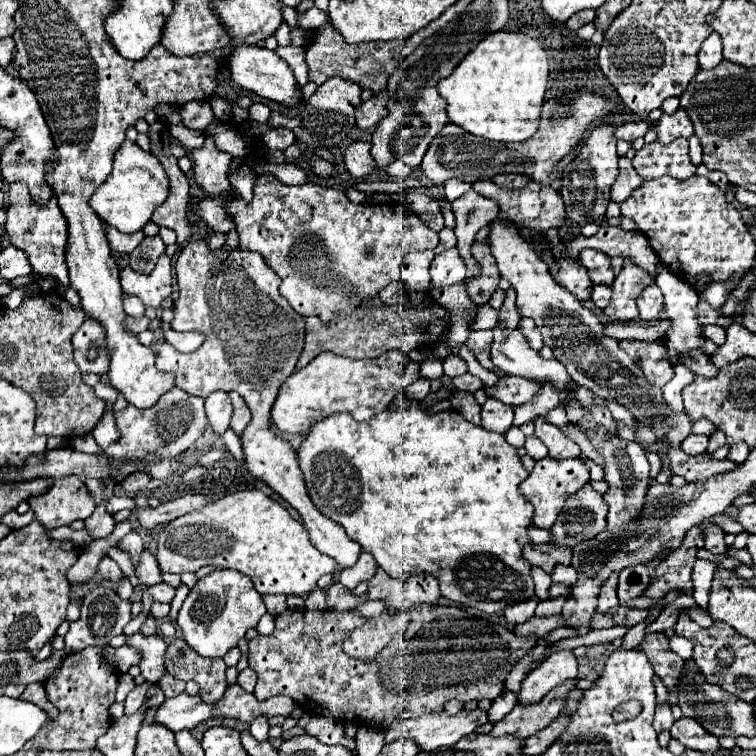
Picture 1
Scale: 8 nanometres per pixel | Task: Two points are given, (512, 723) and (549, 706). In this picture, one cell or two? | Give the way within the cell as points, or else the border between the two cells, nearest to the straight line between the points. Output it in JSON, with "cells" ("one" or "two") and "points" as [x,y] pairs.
{"cells":"one","points":[[534,721]]}

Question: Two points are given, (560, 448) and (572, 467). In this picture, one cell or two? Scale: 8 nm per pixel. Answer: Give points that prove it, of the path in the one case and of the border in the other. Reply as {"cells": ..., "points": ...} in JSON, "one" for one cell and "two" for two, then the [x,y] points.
{"cells":"two","points":[[548,455],[551,458],[553,458],[553,460],[558,461],[566,460],[567,458],[582,459]]}

